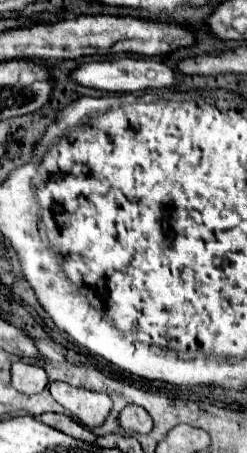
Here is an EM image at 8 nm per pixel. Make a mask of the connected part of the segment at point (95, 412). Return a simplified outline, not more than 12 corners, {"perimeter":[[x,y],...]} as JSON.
{"perimeter":[[54,381],[52,397],[88,427],[100,427],[108,395]]}

